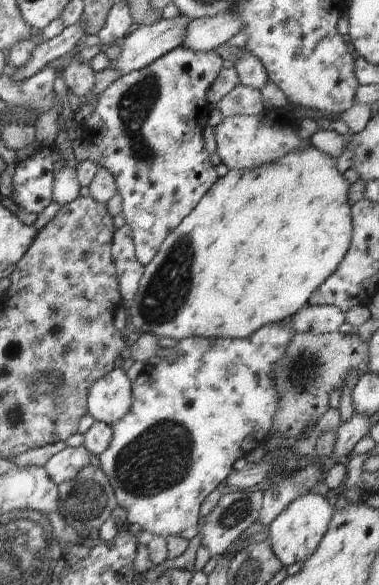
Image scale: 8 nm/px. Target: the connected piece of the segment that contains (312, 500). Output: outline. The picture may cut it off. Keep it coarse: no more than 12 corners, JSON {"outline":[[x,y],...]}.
{"outline":[[326,496],[293,499],[269,525],[283,567],[305,562],[328,531]]}

